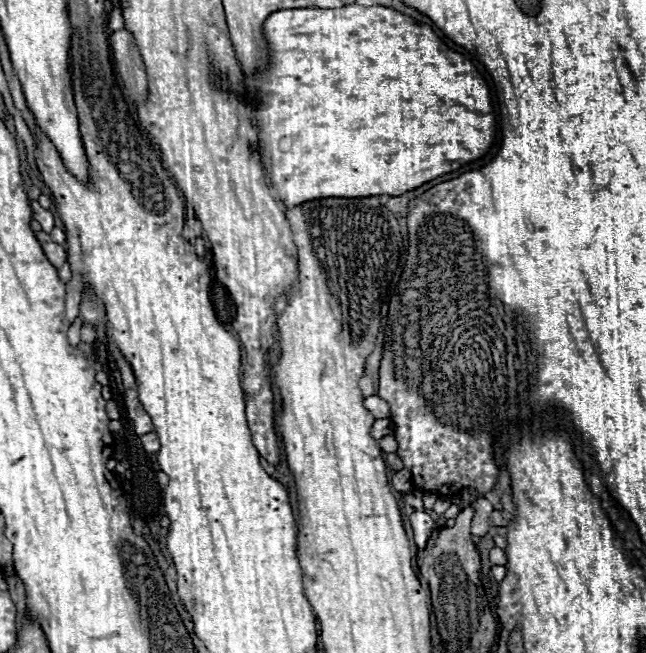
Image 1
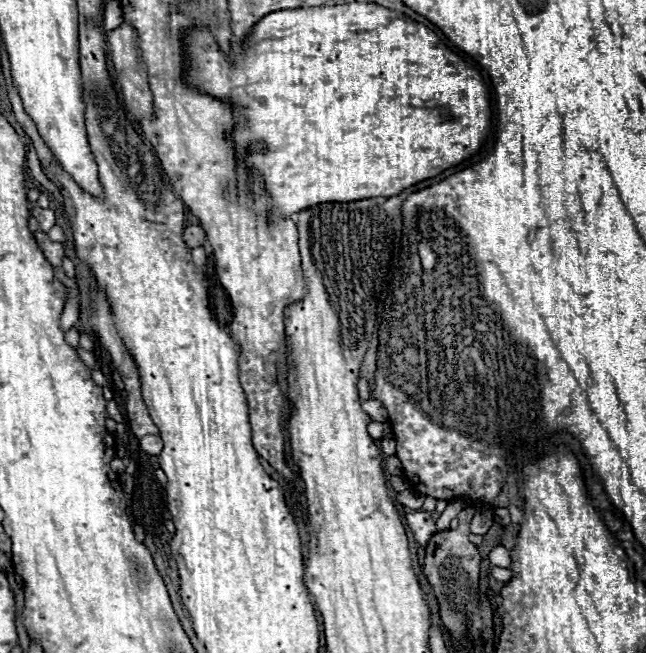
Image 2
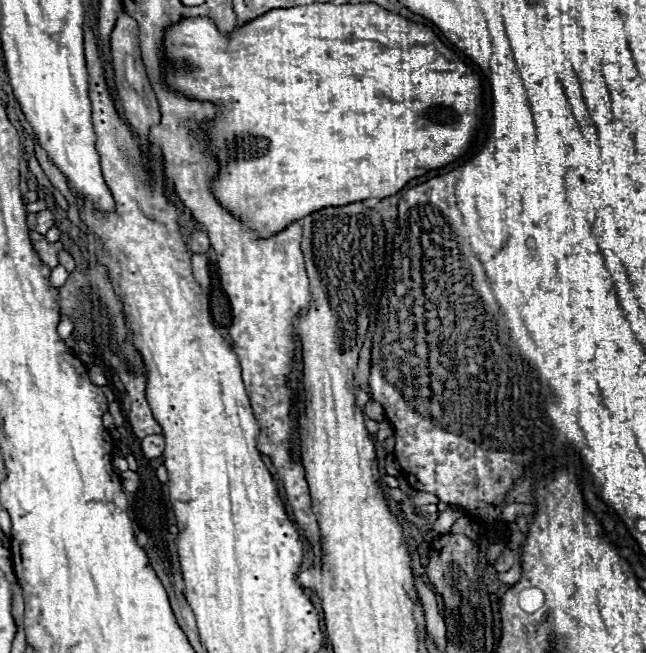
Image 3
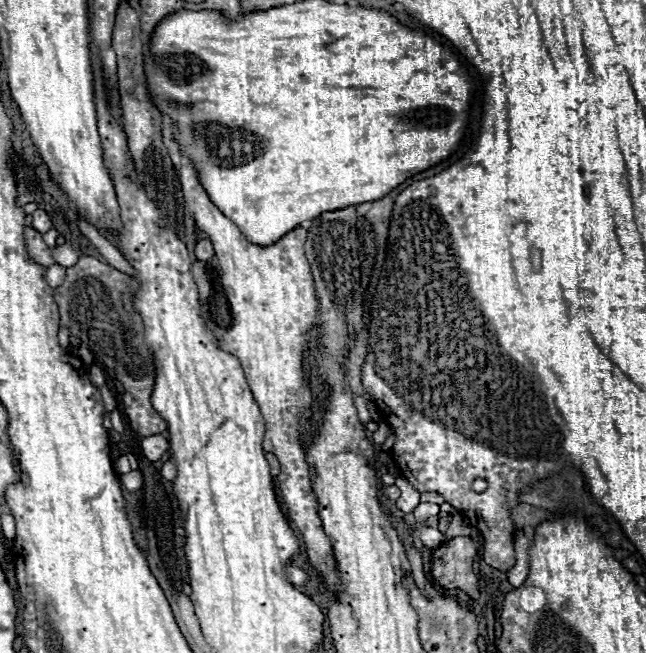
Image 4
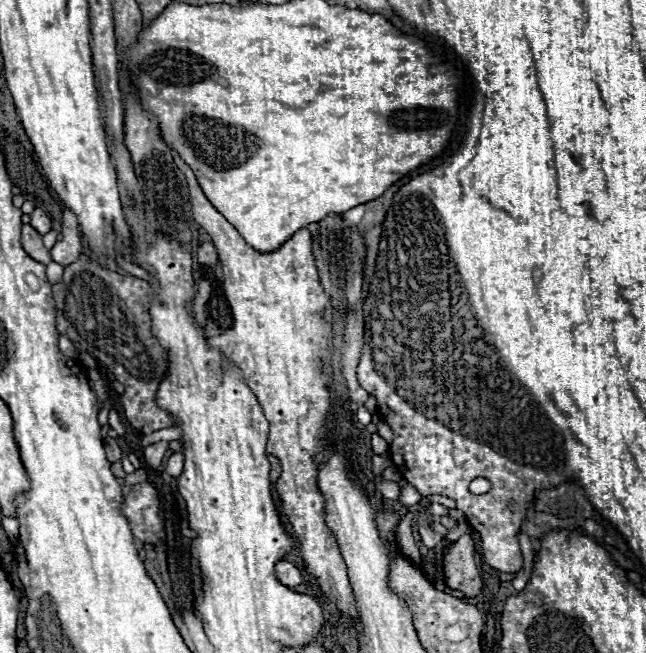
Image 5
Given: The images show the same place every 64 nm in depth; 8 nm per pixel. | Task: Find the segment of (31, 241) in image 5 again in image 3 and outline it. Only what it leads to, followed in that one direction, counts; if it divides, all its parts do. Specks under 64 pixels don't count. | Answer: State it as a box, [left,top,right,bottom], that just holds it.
[30,230,62,268]

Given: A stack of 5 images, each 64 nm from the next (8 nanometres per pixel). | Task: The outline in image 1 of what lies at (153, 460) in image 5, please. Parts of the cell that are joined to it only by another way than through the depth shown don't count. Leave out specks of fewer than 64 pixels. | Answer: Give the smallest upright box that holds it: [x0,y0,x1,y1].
[140,432,160,452]

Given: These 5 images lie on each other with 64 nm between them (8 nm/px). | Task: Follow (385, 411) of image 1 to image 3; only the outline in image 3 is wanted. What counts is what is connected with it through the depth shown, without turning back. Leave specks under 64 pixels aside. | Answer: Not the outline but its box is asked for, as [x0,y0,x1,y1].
[364,400,384,422]

